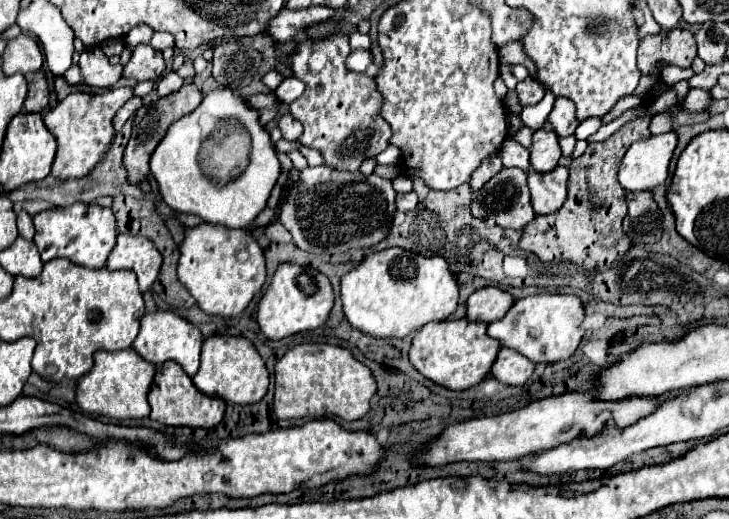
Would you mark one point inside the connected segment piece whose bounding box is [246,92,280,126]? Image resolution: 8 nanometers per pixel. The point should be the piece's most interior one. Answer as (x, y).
(268, 105)

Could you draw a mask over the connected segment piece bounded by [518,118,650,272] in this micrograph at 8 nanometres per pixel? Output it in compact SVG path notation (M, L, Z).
M638 118L622 126L604 142L590 142L586 152L570 164L568 200L562 210L550 216L536 216L534 222L524 228L518 246L524 252L536 254L542 262L570 260L586 272L610 270L610 266L620 262L632 248L632 242L622 230L622 220L626 216L626 192L622 190L616 172L630 144L650 136L648 124L650 118Z

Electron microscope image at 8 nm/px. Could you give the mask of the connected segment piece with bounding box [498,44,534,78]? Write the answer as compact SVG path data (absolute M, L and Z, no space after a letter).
M508 44L502 48L500 52L500 62L510 62L510 64L524 64L528 68L528 74L534 78L534 62L530 62L526 58L526 54L522 54L522 48L518 44Z

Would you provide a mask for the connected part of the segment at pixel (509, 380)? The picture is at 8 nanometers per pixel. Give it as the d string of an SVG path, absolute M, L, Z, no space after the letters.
M502 348L492 366L492 376L502 384L522 386L532 376L534 366L536 366L534 362L530 362L526 356L518 354L516 350Z

